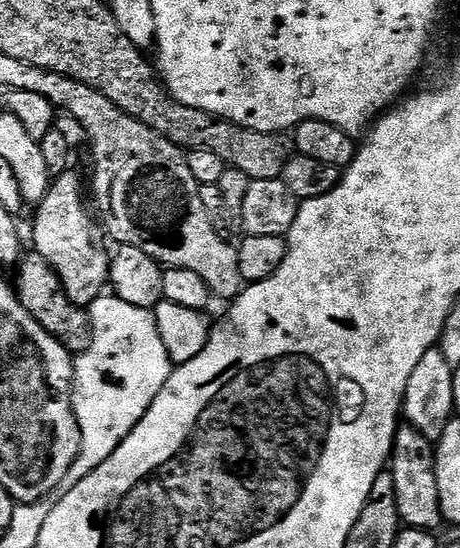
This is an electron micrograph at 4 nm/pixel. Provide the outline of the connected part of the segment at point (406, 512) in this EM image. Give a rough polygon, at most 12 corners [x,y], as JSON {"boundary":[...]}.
{"boundary":[[398,427],[391,471],[402,525],[442,527],[435,448]]}

